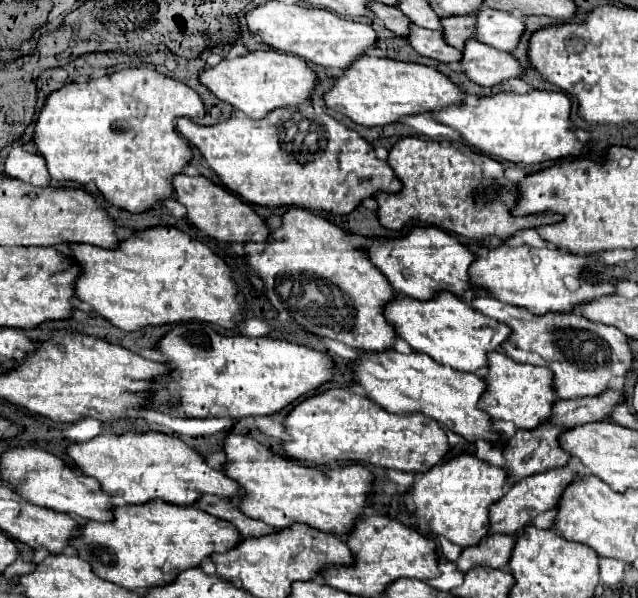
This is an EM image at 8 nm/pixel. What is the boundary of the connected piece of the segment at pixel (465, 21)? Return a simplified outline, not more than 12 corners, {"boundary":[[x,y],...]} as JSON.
{"boundary":[[474,16],[444,18],[444,38],[462,50],[474,38]]}

